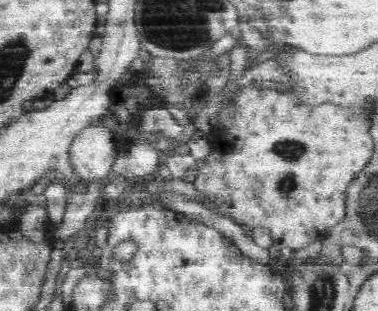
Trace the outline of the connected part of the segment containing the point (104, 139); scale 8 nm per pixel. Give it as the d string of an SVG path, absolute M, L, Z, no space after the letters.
M91 122L73 138L69 153L77 183L83 181L87 185L102 180L111 171L117 155L117 142L106 125Z

